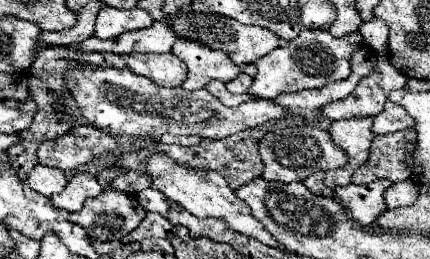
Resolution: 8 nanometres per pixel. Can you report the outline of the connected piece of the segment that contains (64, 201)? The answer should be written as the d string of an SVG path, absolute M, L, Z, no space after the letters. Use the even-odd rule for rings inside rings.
M78 172L74 174L74 178L66 184L64 192L56 194L56 196L50 196L50 202L56 206L56 208L62 208L62 210L68 210L68 212L78 212L84 204L86 198L90 196L98 196L104 188L98 184L98 180L92 176L92 174L86 174L86 172Z

